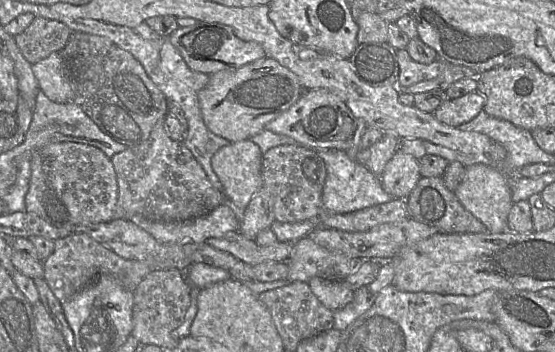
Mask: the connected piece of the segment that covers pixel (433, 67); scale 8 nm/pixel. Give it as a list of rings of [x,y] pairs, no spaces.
[[[406,48],[397,51],[399,63],[399,77],[397,87],[400,89],[409,87],[413,84],[435,79],[445,68],[445,63],[438,58],[430,64],[422,64],[414,61]]]

